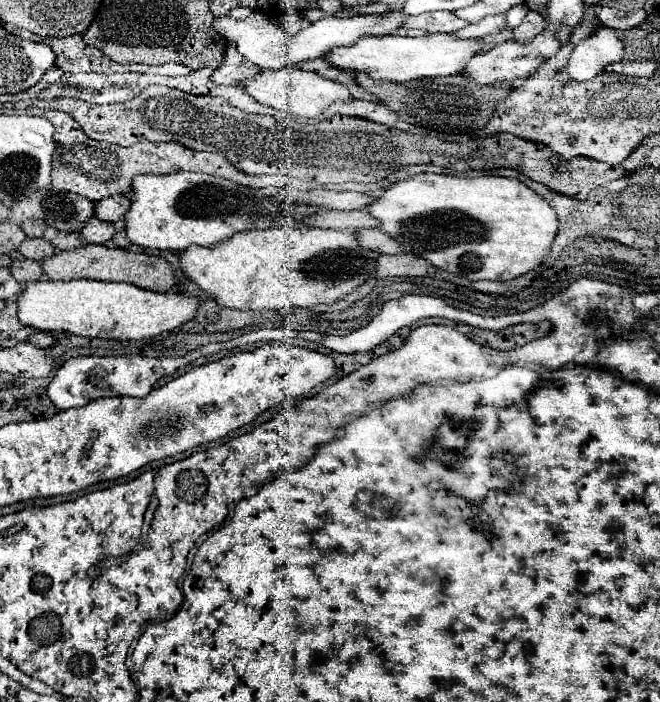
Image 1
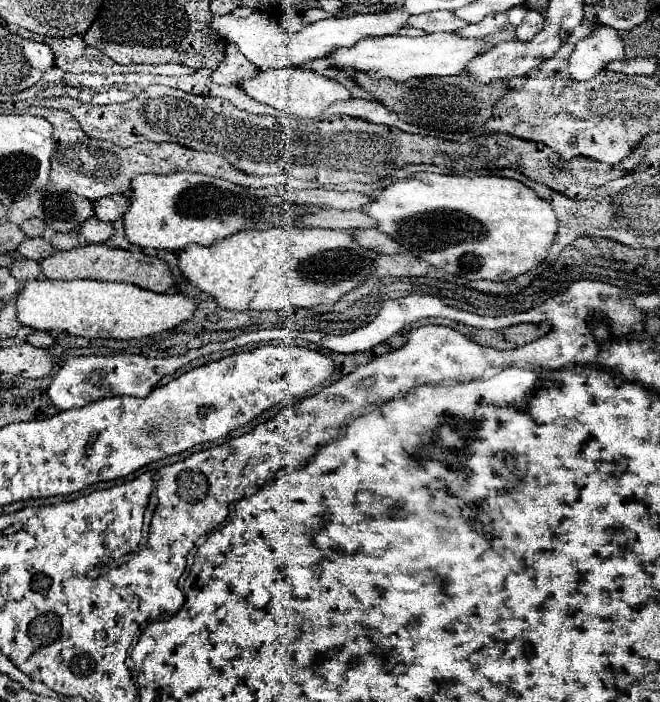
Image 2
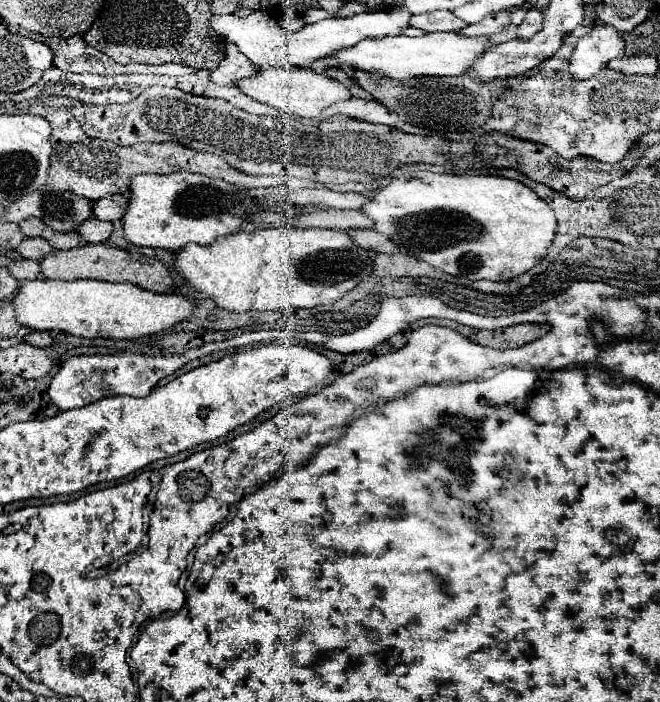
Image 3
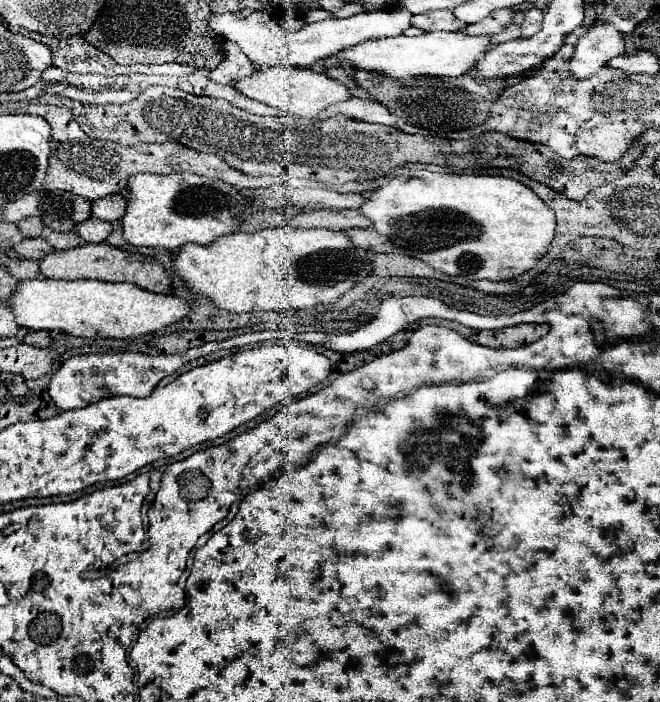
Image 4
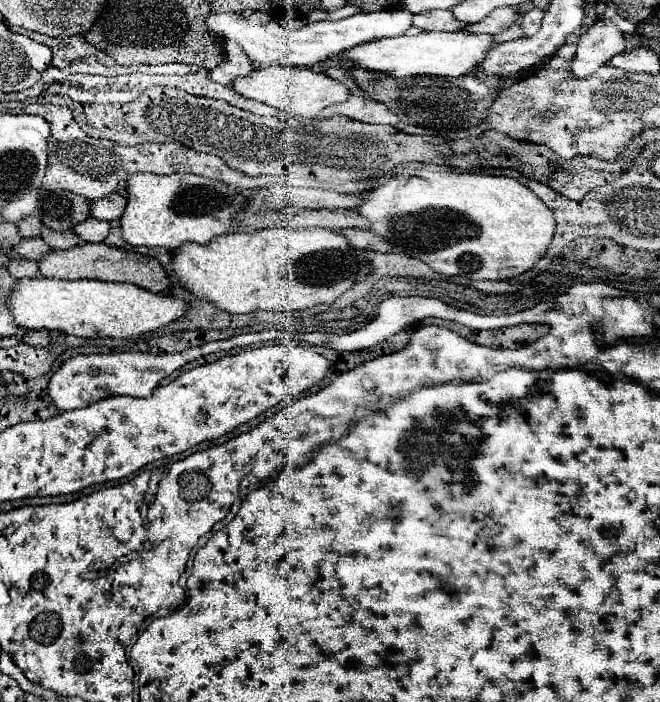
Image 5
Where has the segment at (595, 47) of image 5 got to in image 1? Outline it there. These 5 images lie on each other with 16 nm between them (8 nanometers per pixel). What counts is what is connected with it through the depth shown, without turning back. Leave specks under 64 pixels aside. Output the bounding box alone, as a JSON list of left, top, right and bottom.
[568,28,624,82]

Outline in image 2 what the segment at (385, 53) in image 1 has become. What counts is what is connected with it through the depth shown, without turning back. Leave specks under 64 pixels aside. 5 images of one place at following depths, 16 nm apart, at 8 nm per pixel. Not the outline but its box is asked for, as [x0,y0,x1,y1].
[328,34,484,82]

